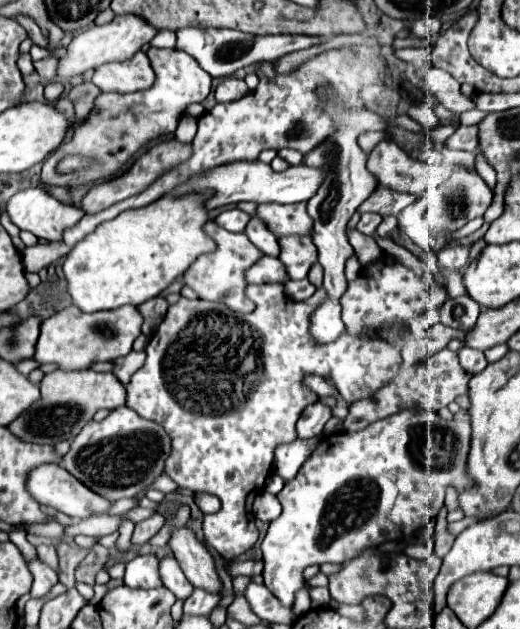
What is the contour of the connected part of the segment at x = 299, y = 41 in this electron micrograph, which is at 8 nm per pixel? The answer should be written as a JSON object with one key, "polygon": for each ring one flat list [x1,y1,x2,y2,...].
{"polygon":[[184,28,184,30,178,30,176,36,178,36,176,48,194,56,200,68,206,70,212,78,232,76,236,70,246,68,250,64,272,62,284,54,324,44,324,38,320,36,252,36,240,30,224,30,224,28,208,28,208,30,206,28]]}

